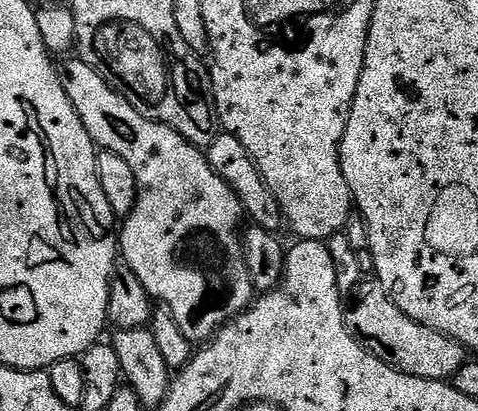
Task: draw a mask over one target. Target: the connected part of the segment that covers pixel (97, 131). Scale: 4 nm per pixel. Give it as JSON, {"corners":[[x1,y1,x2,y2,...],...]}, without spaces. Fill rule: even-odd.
{"corners":[[75,59,70,66,60,73,62,79,62,86,68,95,68,99,72,103,72,107,76,109,76,115,80,117,88,135,94,141,95,146,99,150,111,153,112,155,120,155,120,159,124,159,124,163,128,163,128,167,132,167,132,175,136,175,136,187,138,188,138,202,130,216,125,218,124,224,120,229,120,257,124,262,125,268,129,272,136,275,136,279,140,279,140,283,144,283,144,291,148,291,151,299,160,300,166,304,166,309,170,312,172,320,178,324,178,329,190,341,202,341,198,343,206,343,215,336,217,330,221,329,223,325,234,320,239,313,245,313,247,309,251,308,252,302,256,297,256,290,254,283,250,279,249,273,246,271,246,266,242,260,240,252,240,230,243,228,244,210,235,196,234,190,230,185,224,183,208,163,205,152,199,146,190,144,179,135,174,129,168,128,167,125,160,125,156,121,150,121,144,115,140,115,140,111,136,111,131,105,122,98,121,93,117,93,115,89,106,82,102,76,94,70,93,65,86,64,81,59]]}

